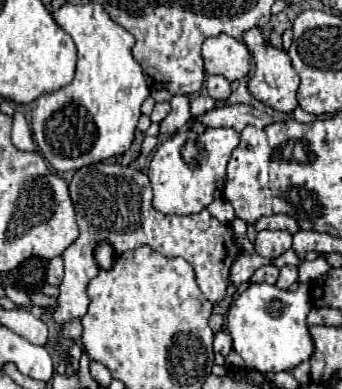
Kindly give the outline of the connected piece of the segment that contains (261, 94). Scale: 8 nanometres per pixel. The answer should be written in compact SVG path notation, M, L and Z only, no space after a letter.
M251 28L249 32L245 32L243 34L243 42L247 44L247 48L251 50L253 60L255 60L255 74L249 80L249 92L251 92L251 96L255 96L263 104L267 104L267 106L271 106L271 108L275 108L279 112L291 114L299 106L299 102L297 102L299 74L293 70L289 54L283 52L283 50L279 50L279 48L273 48L271 44L265 44L259 28Z

